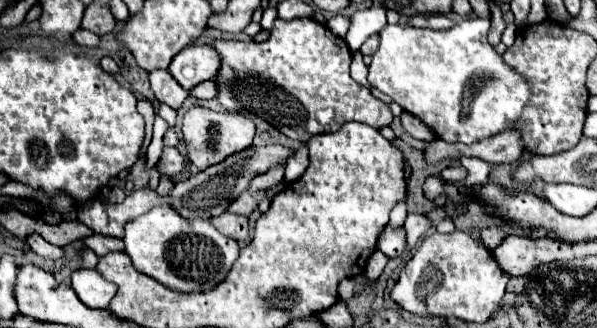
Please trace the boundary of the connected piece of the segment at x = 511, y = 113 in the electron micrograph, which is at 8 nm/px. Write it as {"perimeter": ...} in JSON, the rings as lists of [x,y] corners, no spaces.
{"perimeter":[[[472,18],[458,22],[450,30],[428,30],[410,26],[386,26],[380,32],[380,48],[372,56],[370,64],[370,86],[388,94],[406,112],[420,118],[424,124],[434,128],[436,136],[446,142],[472,144],[482,138],[490,138],[498,132],[508,130],[522,114],[526,100],[530,98],[530,86],[522,76],[510,70],[496,50],[488,44],[486,36],[490,29],[490,18]]]}

